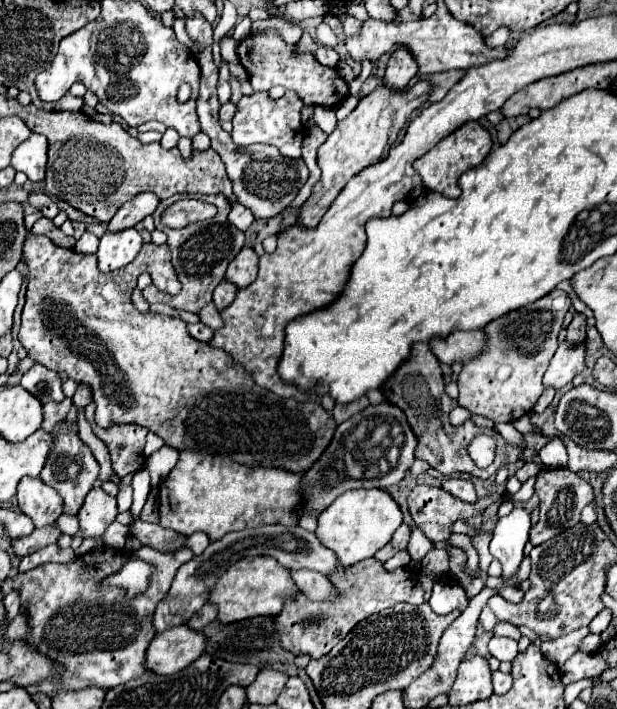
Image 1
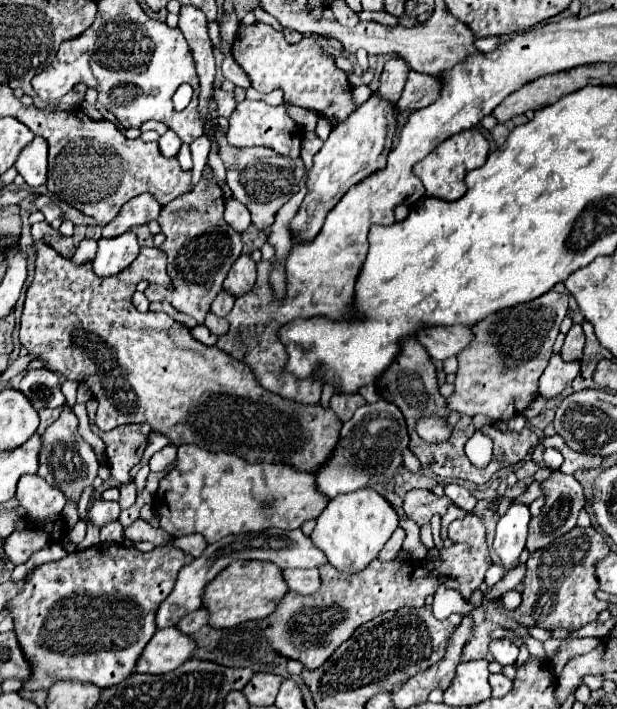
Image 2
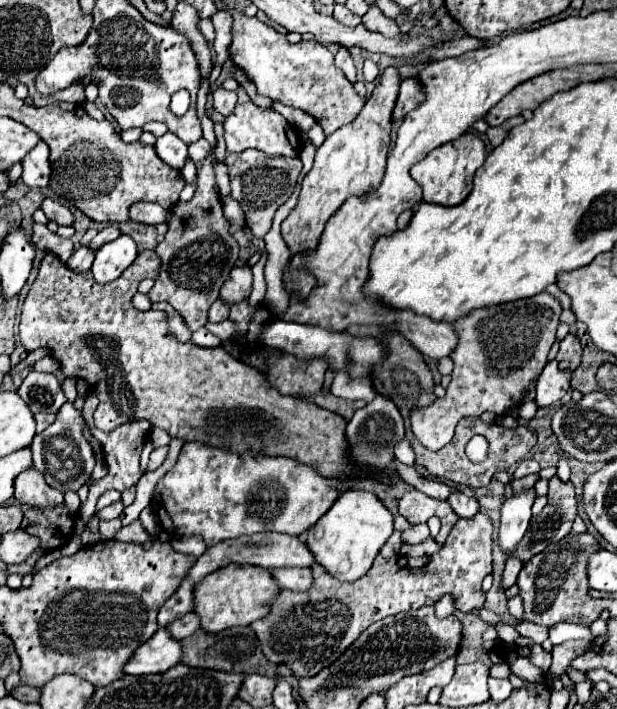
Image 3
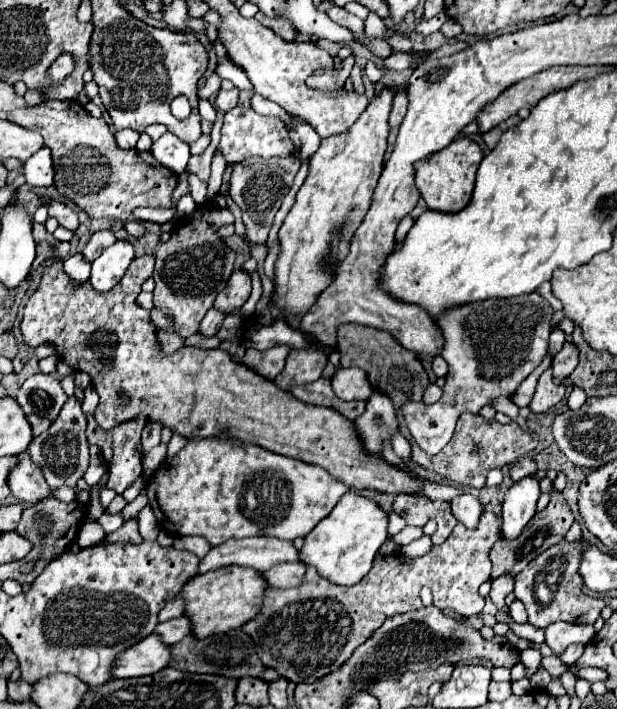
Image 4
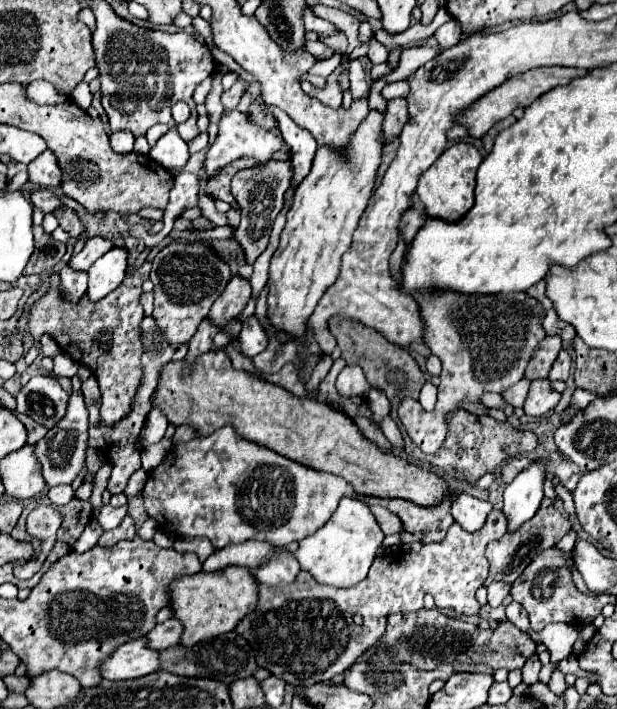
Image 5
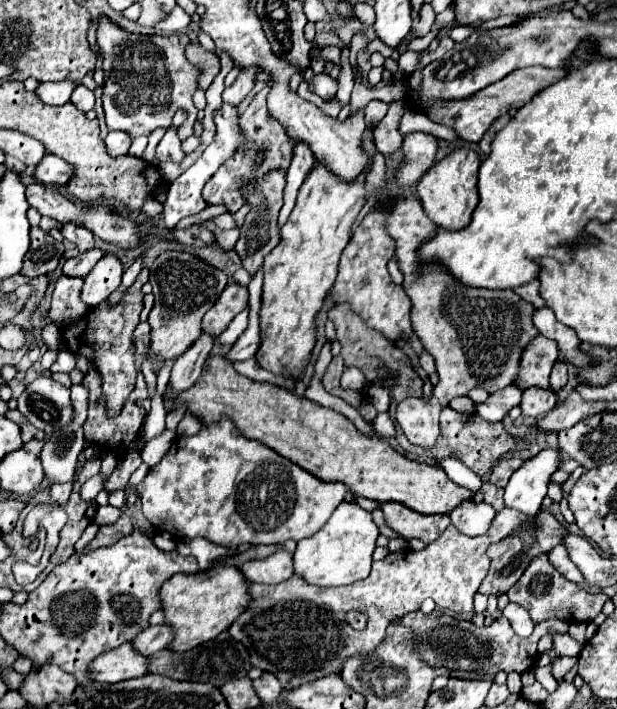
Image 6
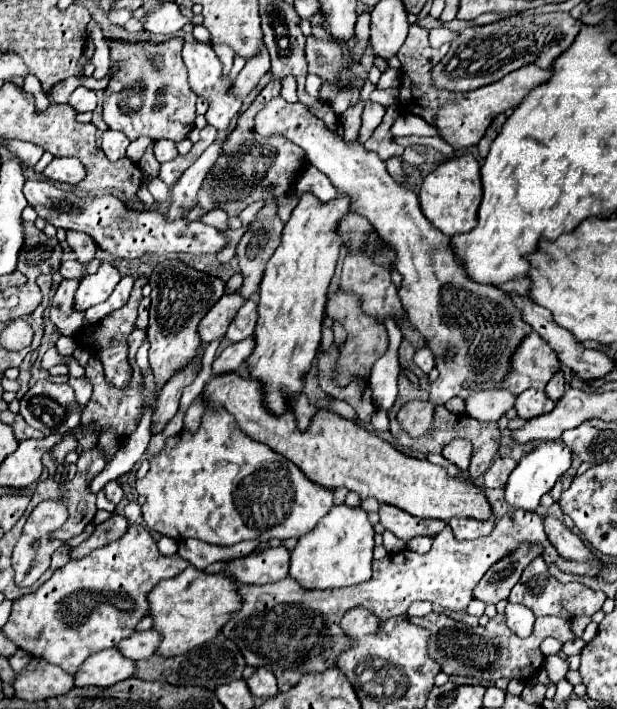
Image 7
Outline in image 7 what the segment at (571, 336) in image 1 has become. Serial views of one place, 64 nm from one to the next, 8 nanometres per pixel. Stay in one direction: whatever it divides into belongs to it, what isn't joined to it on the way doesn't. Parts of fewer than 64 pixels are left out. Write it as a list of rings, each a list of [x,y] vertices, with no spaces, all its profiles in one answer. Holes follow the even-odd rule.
[[[562,372],[554,374],[554,378],[552,378],[552,380],[548,382],[548,386],[546,386],[546,396],[552,398],[554,402],[558,402],[558,400],[562,398],[562,394],[564,394],[564,386],[566,386],[564,374],[562,374]]]

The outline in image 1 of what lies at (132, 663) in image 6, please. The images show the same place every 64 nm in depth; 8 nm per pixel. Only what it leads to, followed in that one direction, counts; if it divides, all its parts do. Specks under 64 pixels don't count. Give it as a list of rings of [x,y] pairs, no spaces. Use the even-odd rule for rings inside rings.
[[[176,626],[174,630],[166,630],[156,634],[148,646],[146,654],[146,670],[154,674],[176,674],[196,658],[202,656],[206,646],[204,634],[190,630],[188,626]]]

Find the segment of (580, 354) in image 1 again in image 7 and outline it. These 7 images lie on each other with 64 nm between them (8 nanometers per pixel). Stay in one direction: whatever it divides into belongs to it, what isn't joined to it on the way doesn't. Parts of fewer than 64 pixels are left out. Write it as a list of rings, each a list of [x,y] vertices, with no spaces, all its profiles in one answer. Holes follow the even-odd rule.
[[[526,390],[516,398],[514,408],[518,412],[518,418],[530,420],[530,418],[550,412],[554,408],[554,402],[540,390]]]

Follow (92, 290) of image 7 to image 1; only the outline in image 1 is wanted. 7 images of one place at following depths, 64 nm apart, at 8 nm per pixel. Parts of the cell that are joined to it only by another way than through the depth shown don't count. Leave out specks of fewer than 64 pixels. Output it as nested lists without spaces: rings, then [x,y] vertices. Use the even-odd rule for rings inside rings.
[[[134,228],[122,232],[106,232],[100,238],[100,246],[96,252],[98,268],[102,272],[124,268],[138,256],[140,248],[142,248],[142,236]]]

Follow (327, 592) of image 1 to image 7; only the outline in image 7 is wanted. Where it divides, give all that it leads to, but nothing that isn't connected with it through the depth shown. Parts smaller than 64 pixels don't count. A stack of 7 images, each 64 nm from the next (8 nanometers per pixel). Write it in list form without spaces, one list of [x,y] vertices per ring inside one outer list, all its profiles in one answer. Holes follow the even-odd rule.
[[[284,546],[266,548],[258,554],[234,558],[222,570],[238,584],[270,584],[288,576],[290,552]]]

